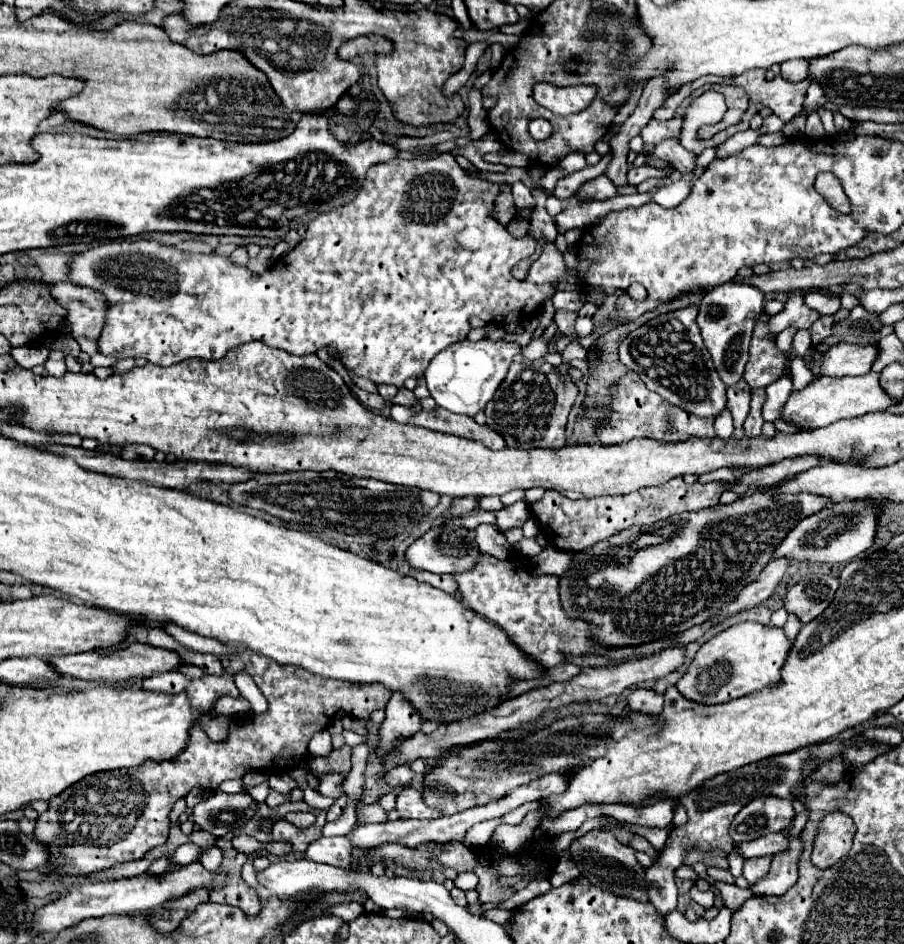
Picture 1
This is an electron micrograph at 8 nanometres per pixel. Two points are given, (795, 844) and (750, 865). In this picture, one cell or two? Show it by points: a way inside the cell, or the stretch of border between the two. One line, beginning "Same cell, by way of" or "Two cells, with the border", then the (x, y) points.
Two cells, with the border (751, 887), (752, 885), (755, 885), (757, 882), (760, 882), (768, 874), (768, 871), (771, 867), (773, 855)

